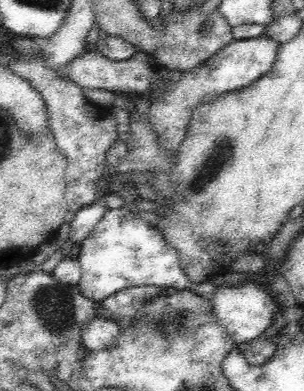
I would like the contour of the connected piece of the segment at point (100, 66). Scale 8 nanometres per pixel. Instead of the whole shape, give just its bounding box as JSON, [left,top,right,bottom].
[65,48,161,95]

